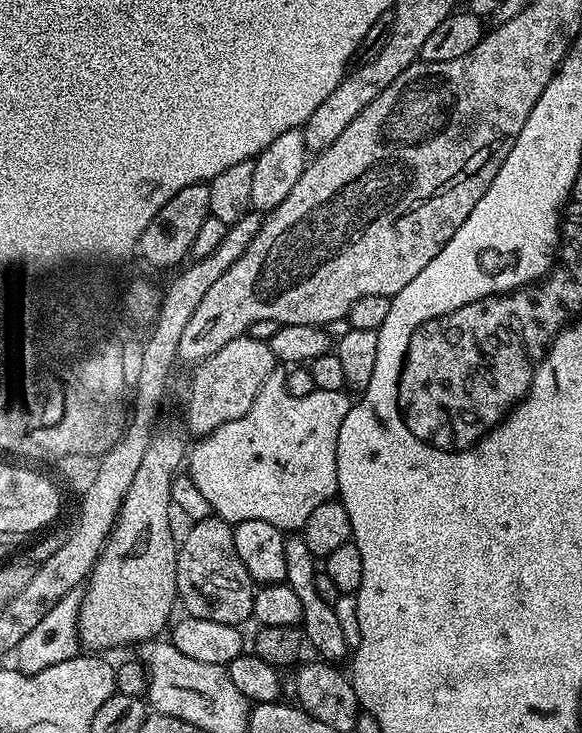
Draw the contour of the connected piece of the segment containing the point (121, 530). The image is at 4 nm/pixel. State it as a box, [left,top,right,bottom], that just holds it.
[76,428,186,654]

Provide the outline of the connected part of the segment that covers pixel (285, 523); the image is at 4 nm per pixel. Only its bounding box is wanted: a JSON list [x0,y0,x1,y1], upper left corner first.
[186,367,353,530]

